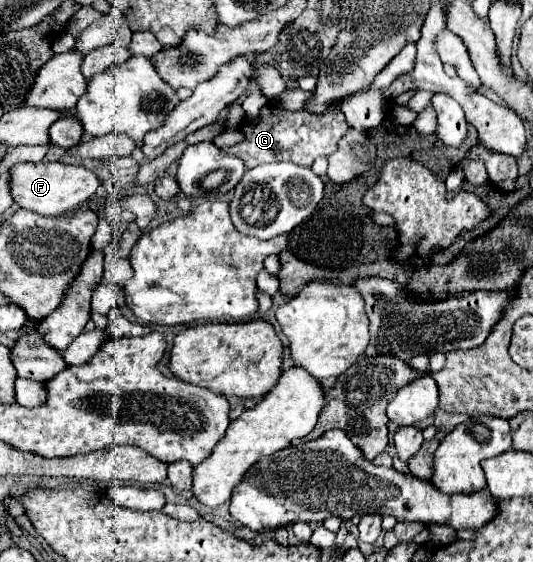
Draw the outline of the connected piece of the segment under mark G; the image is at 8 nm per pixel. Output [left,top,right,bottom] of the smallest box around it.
[224,103,346,169]

